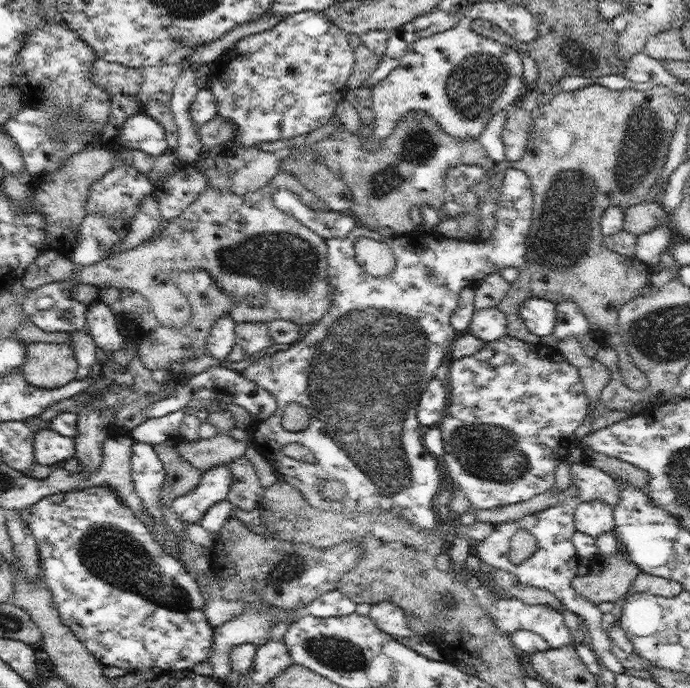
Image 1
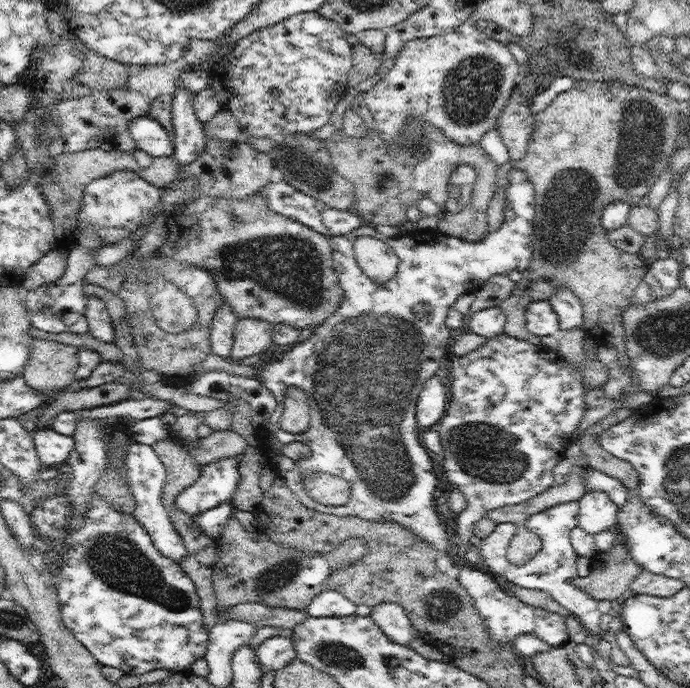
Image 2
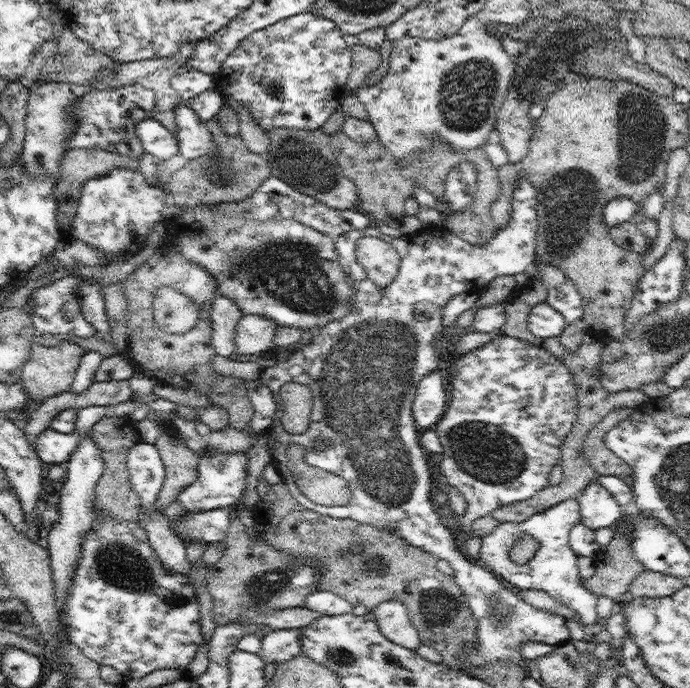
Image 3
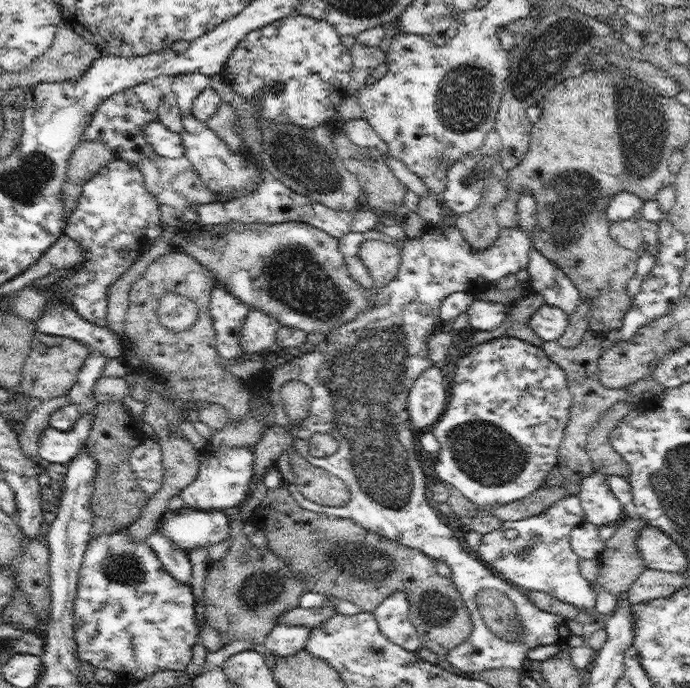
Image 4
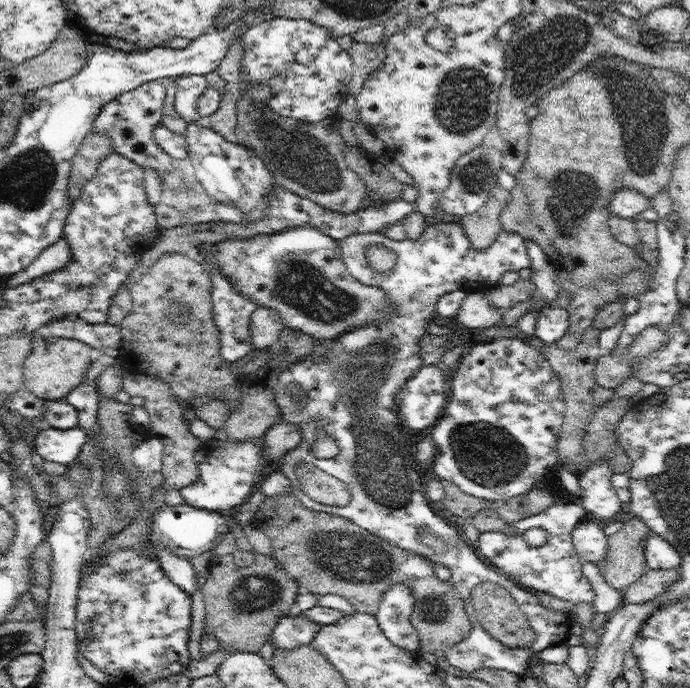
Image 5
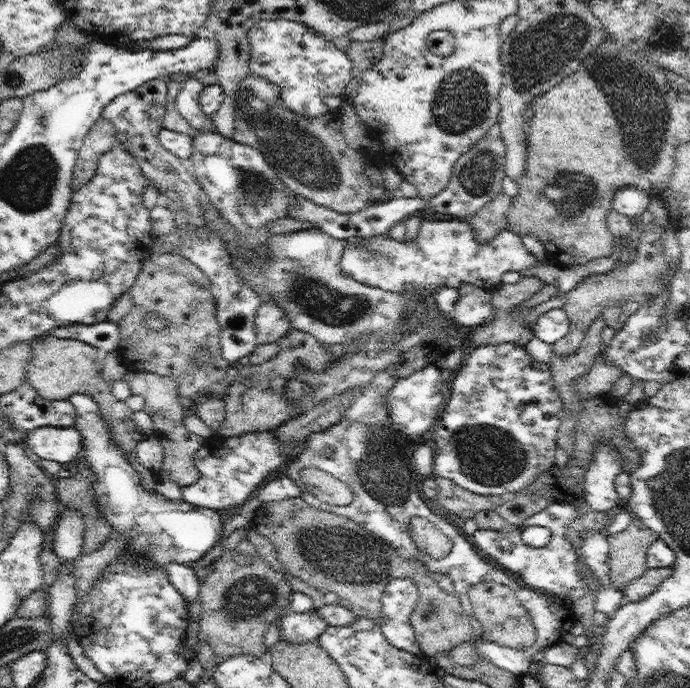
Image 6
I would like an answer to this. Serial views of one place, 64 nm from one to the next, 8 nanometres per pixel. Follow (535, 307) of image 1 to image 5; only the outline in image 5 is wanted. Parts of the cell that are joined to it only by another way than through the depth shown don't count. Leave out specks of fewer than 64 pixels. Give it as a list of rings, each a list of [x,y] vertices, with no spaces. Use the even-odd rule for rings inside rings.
[[[544,306],[539,310],[535,324],[535,336],[542,342],[557,343],[569,328],[569,314],[565,308]]]

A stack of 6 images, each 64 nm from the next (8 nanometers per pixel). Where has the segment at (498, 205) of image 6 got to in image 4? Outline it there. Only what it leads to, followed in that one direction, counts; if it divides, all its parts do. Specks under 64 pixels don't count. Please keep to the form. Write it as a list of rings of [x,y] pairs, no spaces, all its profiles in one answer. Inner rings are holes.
[[[493,177],[490,182],[492,188],[484,190],[480,206],[472,212],[458,214],[454,224],[463,233],[467,243],[476,250],[490,248],[502,230],[496,219],[496,206],[506,198],[508,191],[505,183],[498,178]]]

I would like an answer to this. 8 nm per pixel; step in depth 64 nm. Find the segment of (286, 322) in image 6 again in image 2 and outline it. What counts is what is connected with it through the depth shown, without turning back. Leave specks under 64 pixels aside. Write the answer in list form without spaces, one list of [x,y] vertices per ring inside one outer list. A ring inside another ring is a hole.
[[[254,317],[238,319],[234,326],[234,342],[230,359],[238,361],[261,354],[272,343],[271,322]]]

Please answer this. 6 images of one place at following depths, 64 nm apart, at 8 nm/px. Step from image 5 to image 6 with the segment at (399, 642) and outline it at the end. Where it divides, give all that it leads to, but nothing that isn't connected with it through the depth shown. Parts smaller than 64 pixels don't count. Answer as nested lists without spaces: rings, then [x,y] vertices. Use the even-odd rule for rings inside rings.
[[[398,578],[388,582],[381,597],[383,619],[380,620],[380,627],[389,644],[421,655],[409,619],[418,600],[418,588],[410,578]]]

